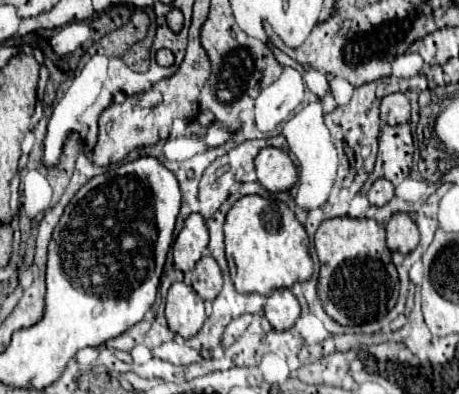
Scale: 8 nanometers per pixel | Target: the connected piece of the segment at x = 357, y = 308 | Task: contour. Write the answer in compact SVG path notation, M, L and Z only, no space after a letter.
M331 218L315 232L321 262L317 294L325 312L339 324L363 324L383 318L397 302L399 278L385 244L385 228L369 218Z

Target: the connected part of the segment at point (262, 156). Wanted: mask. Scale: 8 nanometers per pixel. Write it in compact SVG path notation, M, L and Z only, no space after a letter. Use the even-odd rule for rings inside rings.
M263 148L255 158L255 172L261 186L269 192L289 190L297 182L295 164L279 148Z

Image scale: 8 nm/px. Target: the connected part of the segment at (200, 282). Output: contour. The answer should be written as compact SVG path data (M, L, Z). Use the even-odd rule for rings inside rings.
M203 256L191 270L191 284L203 300L213 300L223 285L223 275L213 256Z

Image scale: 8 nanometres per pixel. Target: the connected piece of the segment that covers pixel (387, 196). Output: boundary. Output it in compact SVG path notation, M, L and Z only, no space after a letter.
M375 180L371 190L367 192L367 198L373 206L383 206L395 196L395 188L389 180Z

